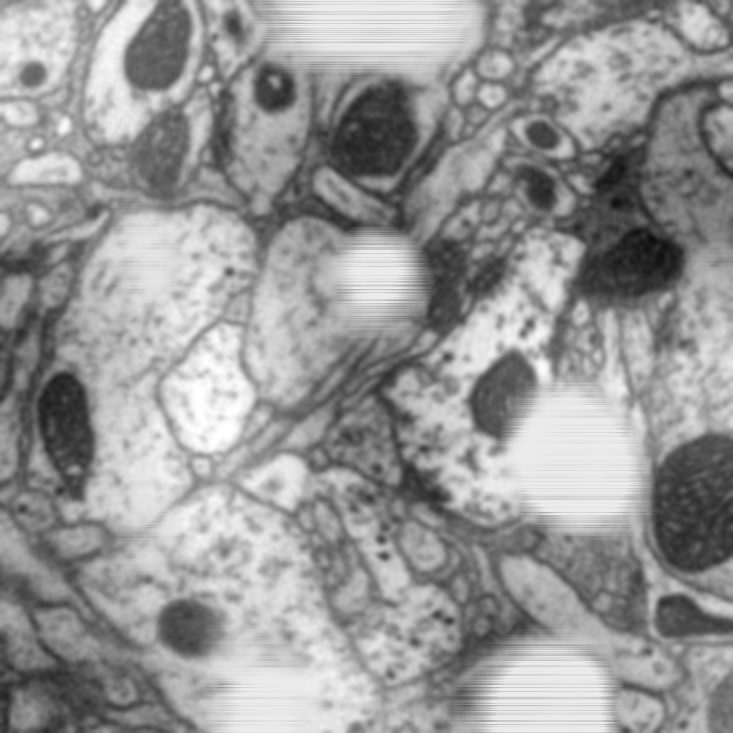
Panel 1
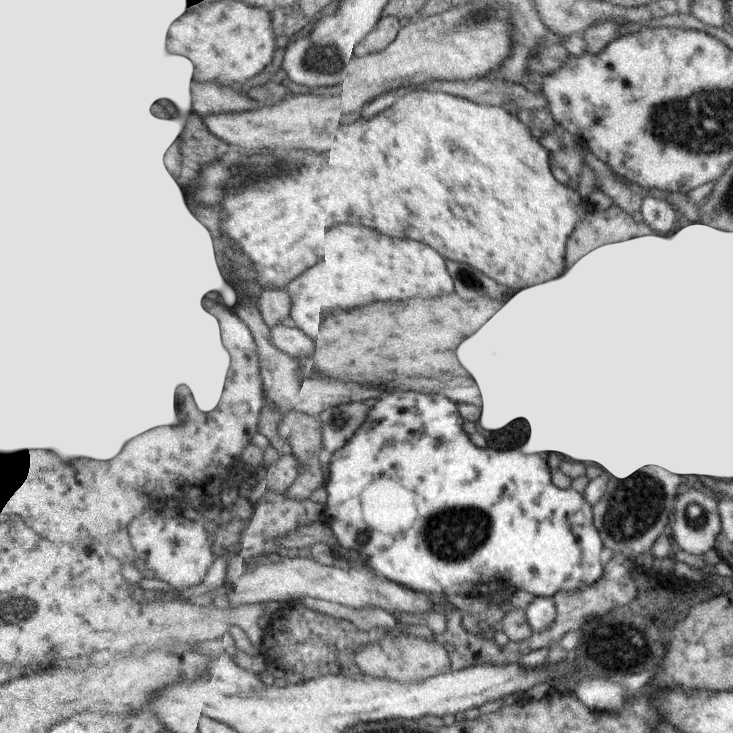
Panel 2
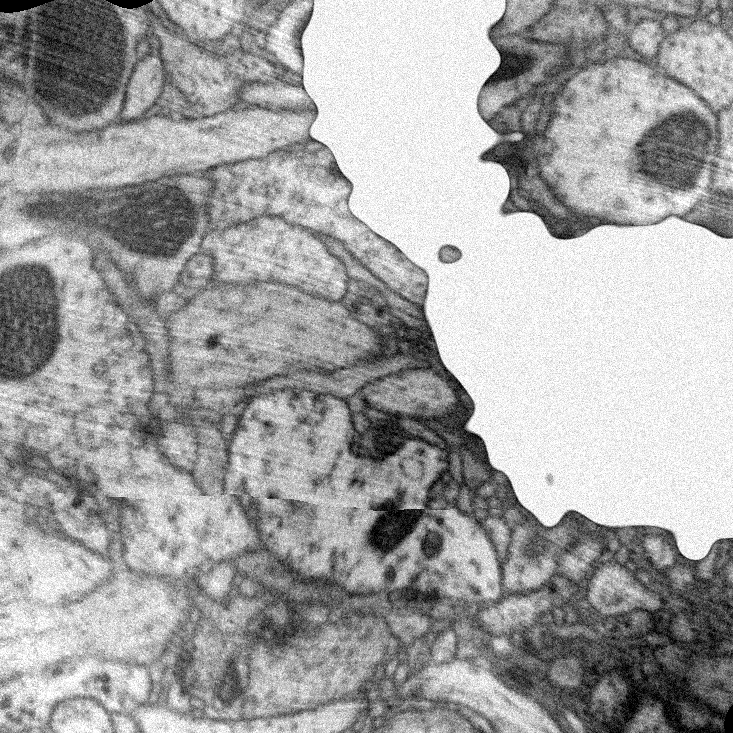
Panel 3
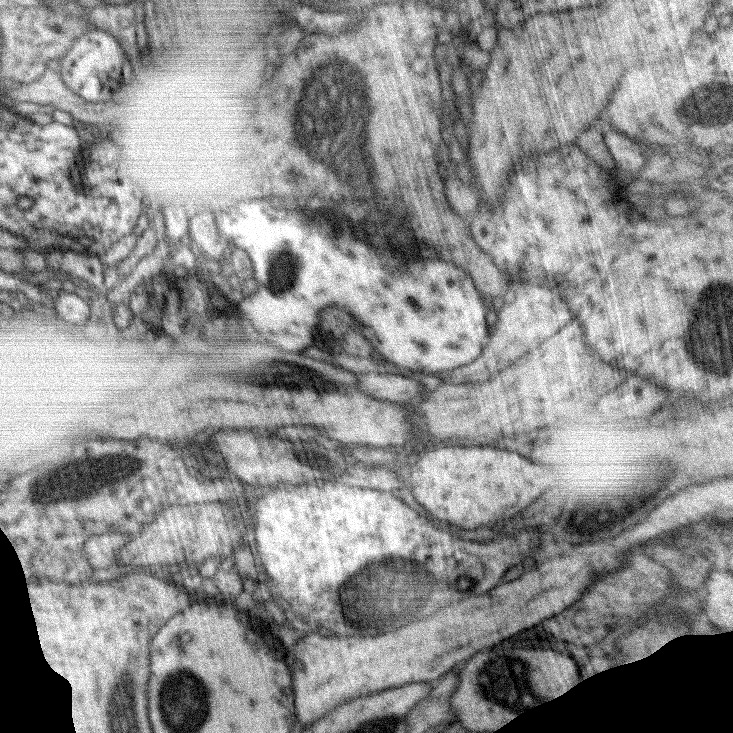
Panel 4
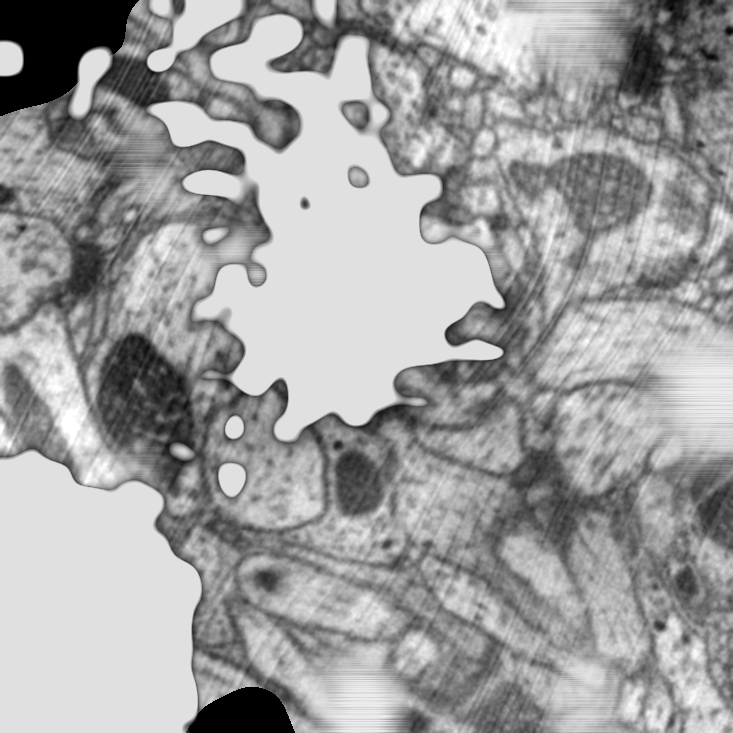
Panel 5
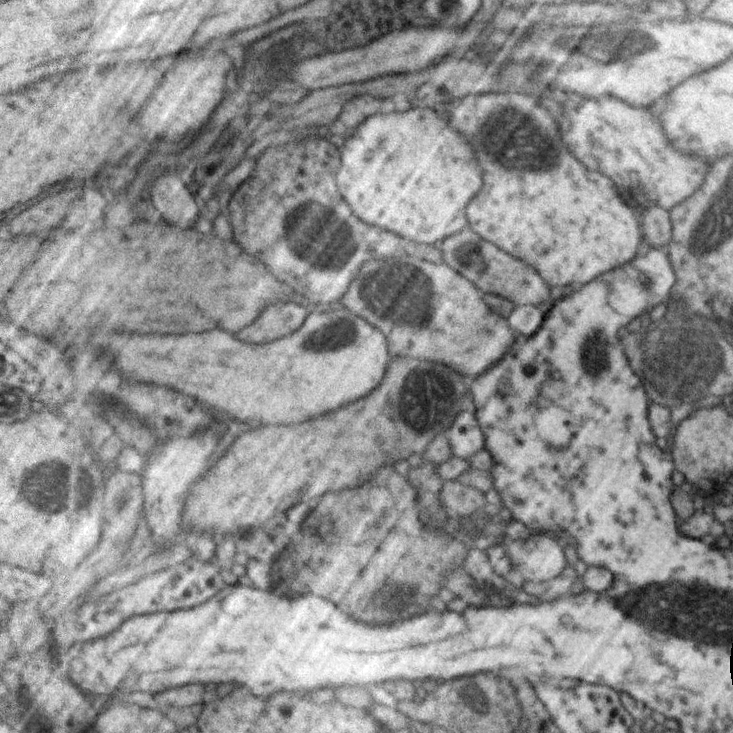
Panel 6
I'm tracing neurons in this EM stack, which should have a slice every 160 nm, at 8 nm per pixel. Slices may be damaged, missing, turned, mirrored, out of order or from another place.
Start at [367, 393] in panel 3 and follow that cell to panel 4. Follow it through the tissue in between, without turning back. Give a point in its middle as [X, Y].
[394, 388]

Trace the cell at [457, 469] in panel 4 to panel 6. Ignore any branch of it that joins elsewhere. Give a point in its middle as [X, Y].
[409, 173]

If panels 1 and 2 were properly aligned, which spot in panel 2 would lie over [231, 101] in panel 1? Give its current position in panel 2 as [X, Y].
[630, 230]

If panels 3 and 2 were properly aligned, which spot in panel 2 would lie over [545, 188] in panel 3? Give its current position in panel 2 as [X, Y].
[597, 146]

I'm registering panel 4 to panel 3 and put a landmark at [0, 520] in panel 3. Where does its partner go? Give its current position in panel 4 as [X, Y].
[696, 134]

